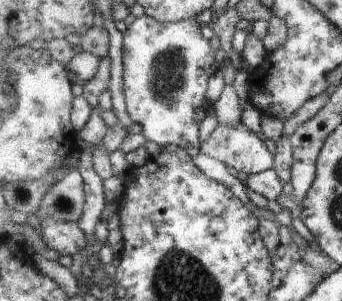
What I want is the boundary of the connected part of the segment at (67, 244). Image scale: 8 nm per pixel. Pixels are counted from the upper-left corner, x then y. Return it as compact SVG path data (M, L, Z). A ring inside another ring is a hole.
M52 219L43 222L42 228L45 244L63 255L64 259L70 259L79 252L87 253L88 240L78 222L56 222Z

